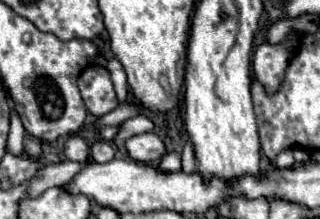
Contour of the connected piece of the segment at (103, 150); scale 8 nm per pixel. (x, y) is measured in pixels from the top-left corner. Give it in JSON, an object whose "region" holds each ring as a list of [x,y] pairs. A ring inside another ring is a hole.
{"region":[[[96,141],[96,143],[92,143],[90,151],[92,151],[92,159],[96,163],[108,163],[108,161],[112,161],[116,157],[114,145],[110,141]]]}

